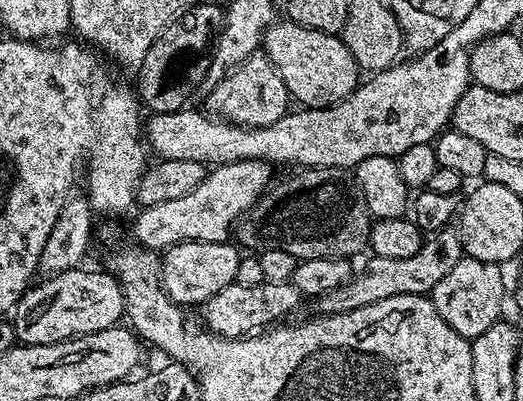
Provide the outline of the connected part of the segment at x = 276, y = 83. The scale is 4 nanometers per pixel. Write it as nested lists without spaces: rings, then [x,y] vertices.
[[[257,51],[229,71],[206,100],[206,105],[217,118],[227,119],[233,125],[243,125],[249,129],[261,129],[272,125],[290,109],[290,94],[282,75],[270,63],[263,52]]]

